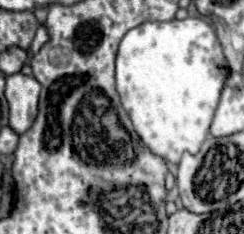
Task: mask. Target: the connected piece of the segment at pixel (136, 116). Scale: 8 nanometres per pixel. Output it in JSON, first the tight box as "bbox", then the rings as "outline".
{"bbox":[116,16,228,164],"outline":[[[188,16],[184,20],[170,22],[144,22],[132,28],[120,42],[116,56],[116,90],[136,134],[150,148],[150,152],[158,154],[170,164],[178,164],[182,152],[196,154],[206,140],[228,72],[228,62],[218,42],[216,30],[206,20]]]}

